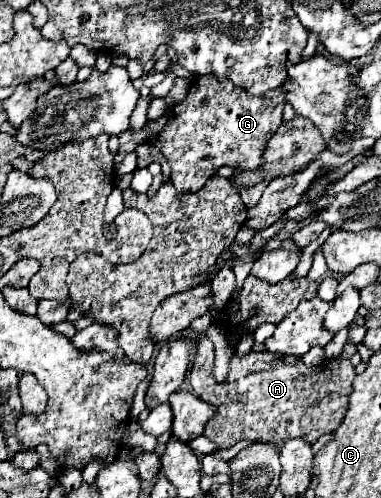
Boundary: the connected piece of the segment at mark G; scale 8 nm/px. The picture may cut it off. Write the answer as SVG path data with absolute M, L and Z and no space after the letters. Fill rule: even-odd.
M195 76L183 102L169 106L161 118L147 122L141 132L121 132L119 152L131 152L139 142L153 142L169 160L177 190L197 192L219 166L253 170L261 164L265 142L281 124L283 104L283 88L253 96L229 80L219 82L211 76Z

